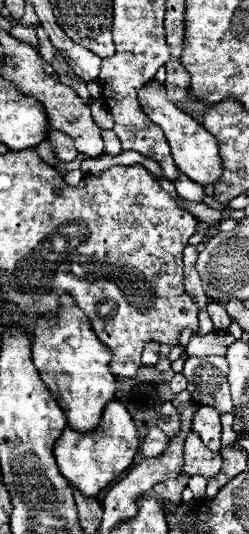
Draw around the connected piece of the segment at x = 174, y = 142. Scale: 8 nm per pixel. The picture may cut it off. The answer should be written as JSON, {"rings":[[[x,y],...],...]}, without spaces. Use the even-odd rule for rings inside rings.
{"rings":[[[151,79],[145,87],[141,87],[139,103],[141,103],[145,115],[155,125],[159,125],[163,129],[163,133],[167,137],[167,143],[171,147],[171,155],[173,155],[173,161],[175,161],[177,169],[181,173],[185,173],[189,179],[197,181],[199,185],[213,185],[223,173],[217,139],[209,131],[205,131],[203,125],[199,125],[191,115],[187,115],[173,101],[169,101],[165,87],[161,83],[157,83],[155,79]]]}

